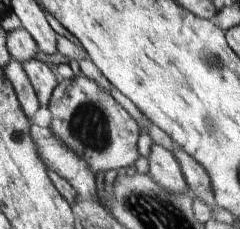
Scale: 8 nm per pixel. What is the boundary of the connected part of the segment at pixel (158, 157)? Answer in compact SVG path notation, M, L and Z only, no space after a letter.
M153 143L147 159L149 174L159 185L174 193L188 193L190 190L188 183L184 179L178 160L171 151Z

